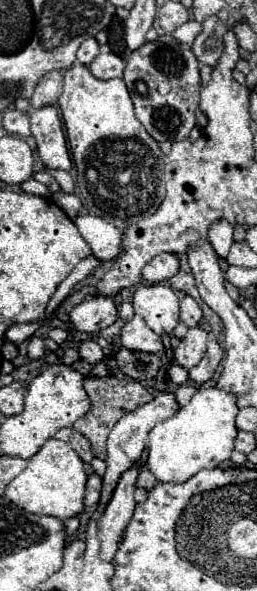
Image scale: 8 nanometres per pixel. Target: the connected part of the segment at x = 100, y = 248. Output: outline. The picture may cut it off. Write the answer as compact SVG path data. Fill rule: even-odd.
M79 215L75 219L75 225L79 227L83 239L87 239L87 243L91 245L93 255L99 257L101 261L115 259L115 257L119 257L123 253L121 233L117 231L117 227L103 221L101 217Z

